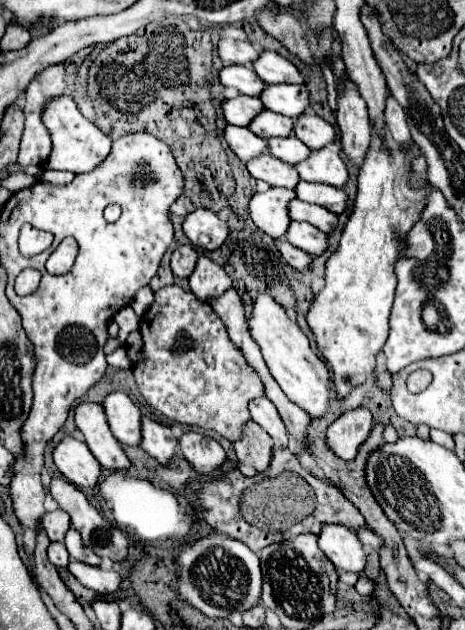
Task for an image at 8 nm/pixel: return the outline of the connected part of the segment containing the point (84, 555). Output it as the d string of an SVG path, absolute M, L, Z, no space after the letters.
M73 527L69 529L69 533L65 537L65 547L67 547L71 559L81 561L81 563L87 563L87 565L93 565L93 567L99 567L101 565L101 559L87 545L83 545L83 541L79 537L79 531L73 529Z

